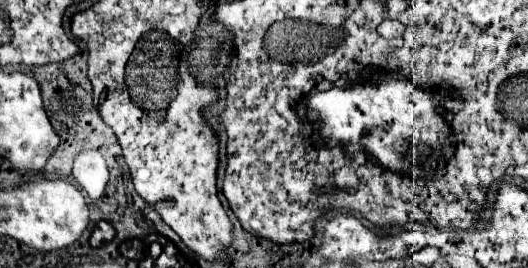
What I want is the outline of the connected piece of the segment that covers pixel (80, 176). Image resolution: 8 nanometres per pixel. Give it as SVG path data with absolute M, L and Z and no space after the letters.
M82 151L74 161L72 175L88 193L88 197L96 201L104 193L104 187L110 179L110 169L98 151Z

